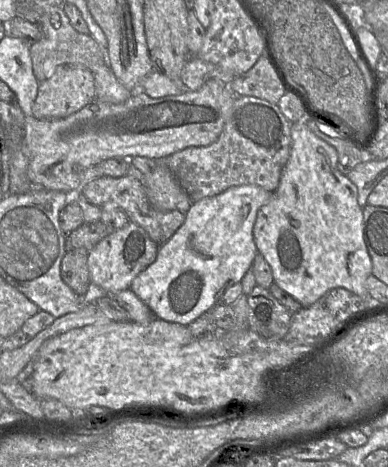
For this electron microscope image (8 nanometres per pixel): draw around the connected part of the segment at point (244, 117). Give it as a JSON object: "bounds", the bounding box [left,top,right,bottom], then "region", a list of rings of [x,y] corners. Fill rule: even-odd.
{"bounds":[157,96,292,202],"region":[[[236,96],[223,131],[214,143],[188,147],[157,160],[165,160],[192,202],[240,185],[256,185],[274,192],[290,157],[292,124],[278,104],[253,96]]]}

